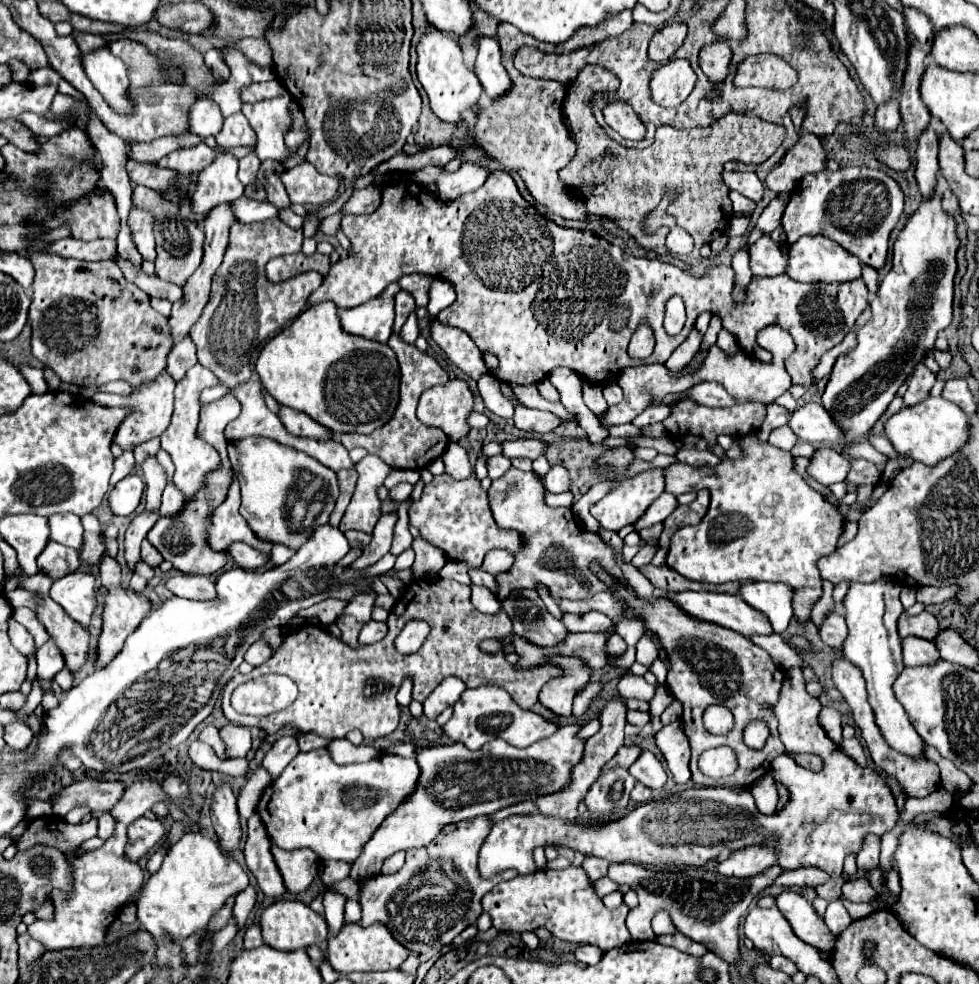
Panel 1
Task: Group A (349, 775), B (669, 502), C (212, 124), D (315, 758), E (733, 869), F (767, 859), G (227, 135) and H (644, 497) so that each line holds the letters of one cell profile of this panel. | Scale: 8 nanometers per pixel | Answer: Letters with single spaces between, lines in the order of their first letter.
A D
B
C
E F
G
H

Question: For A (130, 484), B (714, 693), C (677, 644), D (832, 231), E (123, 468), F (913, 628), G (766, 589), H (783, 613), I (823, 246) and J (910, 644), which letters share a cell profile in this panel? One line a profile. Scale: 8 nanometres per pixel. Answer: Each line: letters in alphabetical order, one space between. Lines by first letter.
A
B C
D
E
F
G H
I
J

